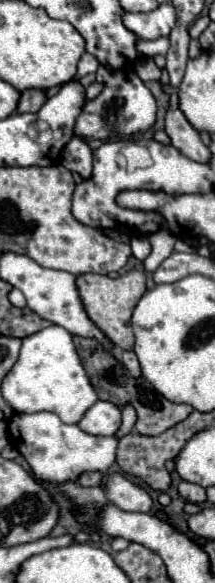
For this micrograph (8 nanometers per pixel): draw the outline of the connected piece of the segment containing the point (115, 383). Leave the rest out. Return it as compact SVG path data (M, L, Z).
M75 335L73 337L73 343L77 347L77 353L81 357L81 363L87 371L87 377L91 381L91 385L95 387L97 391L97 397L101 401L111 401L119 407L123 407L125 403L133 405L135 413L137 413L137 423L135 423L135 429L141 433L141 435L161 435L163 431L167 431L169 427L177 425L179 421L183 421L191 411L193 407L189 405L175 405L171 401L167 401L163 395L159 395L145 377L139 377L139 379L133 379L131 375L127 375L127 369L121 361L115 359L115 355L111 351L105 351L105 347L97 341L97 339L89 339L89 337L79 337Z

